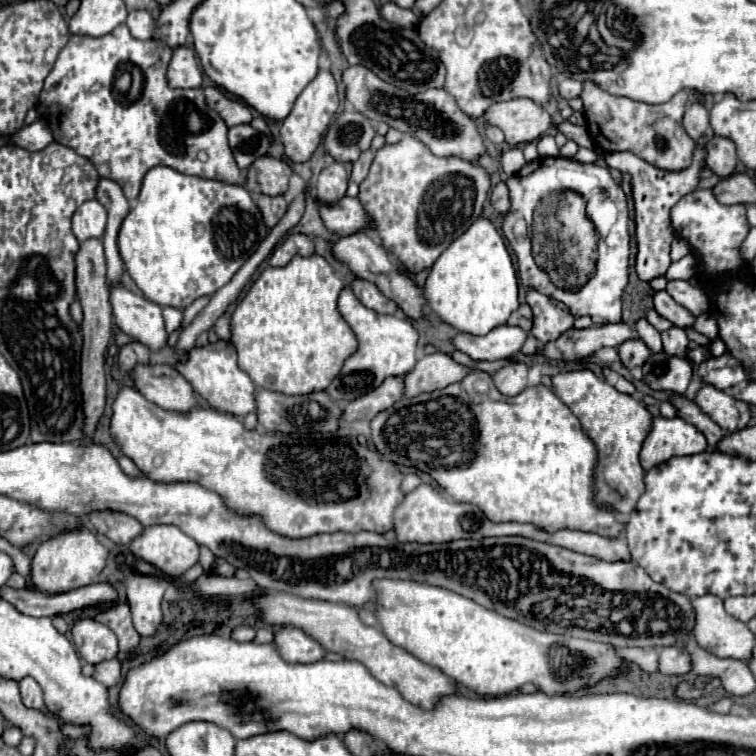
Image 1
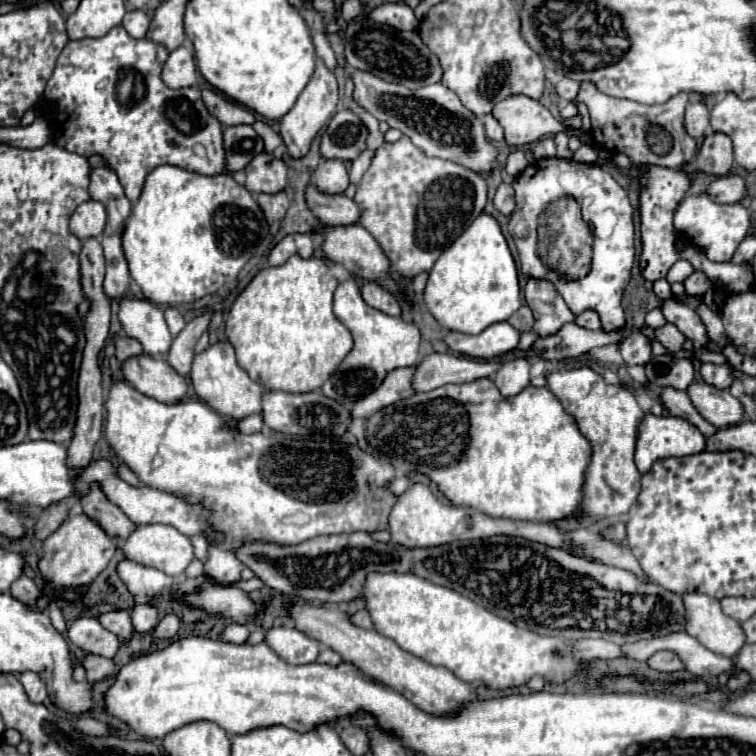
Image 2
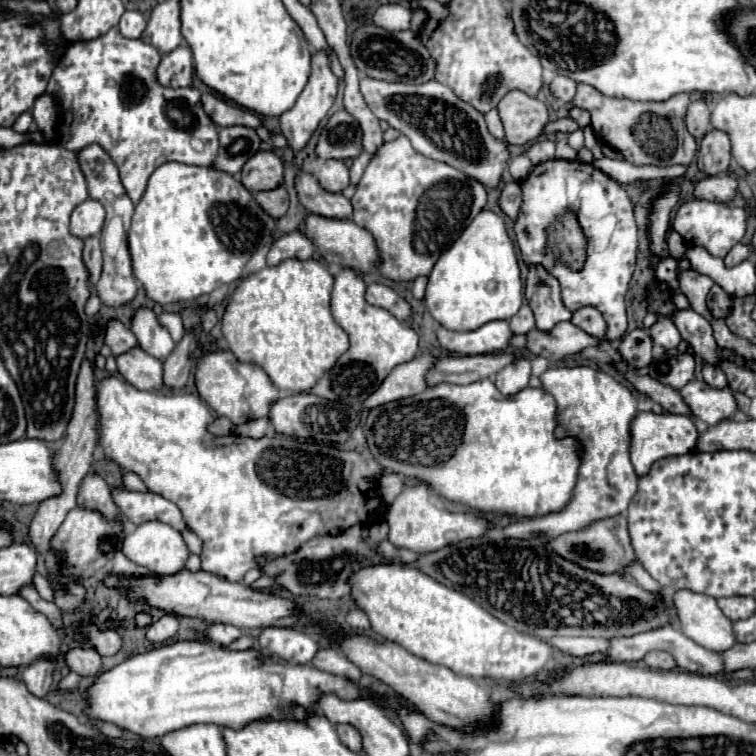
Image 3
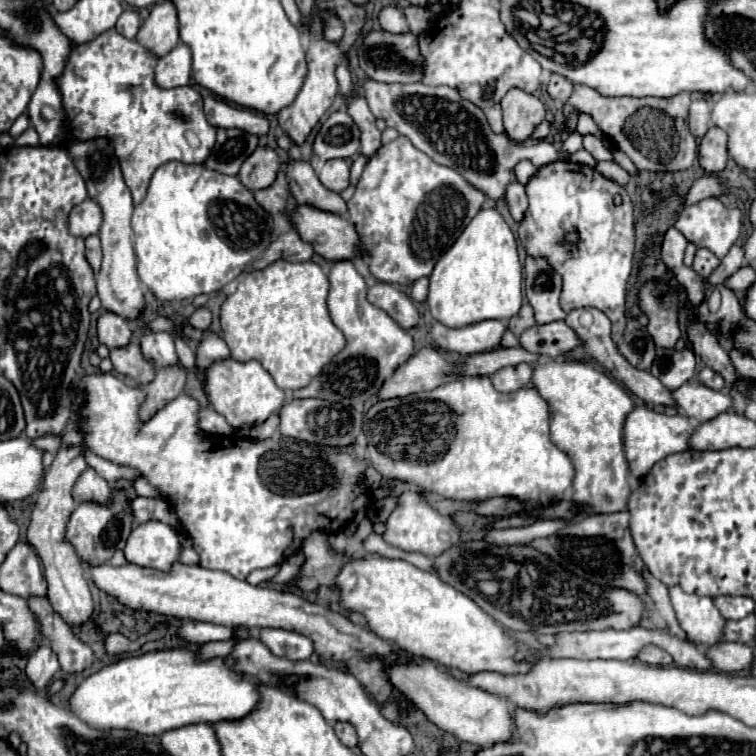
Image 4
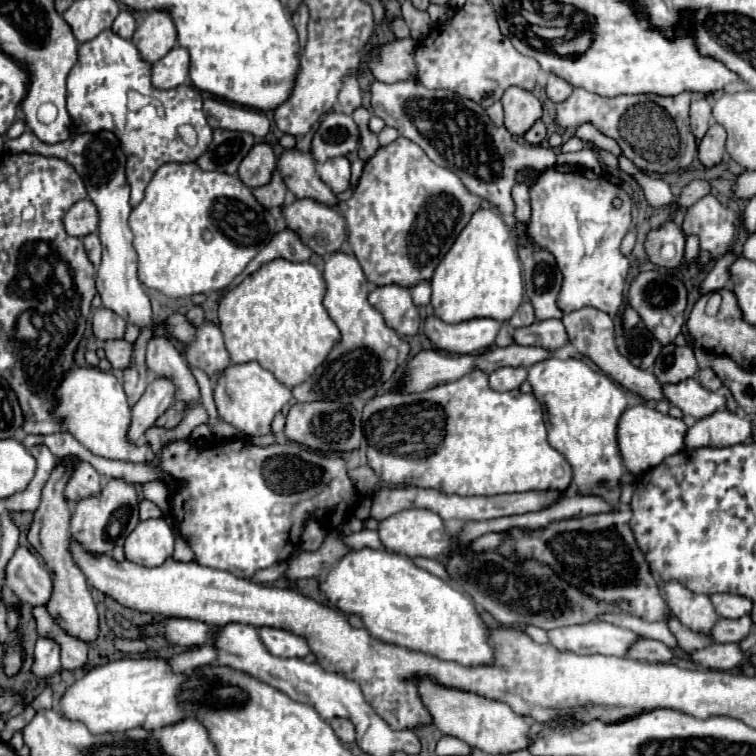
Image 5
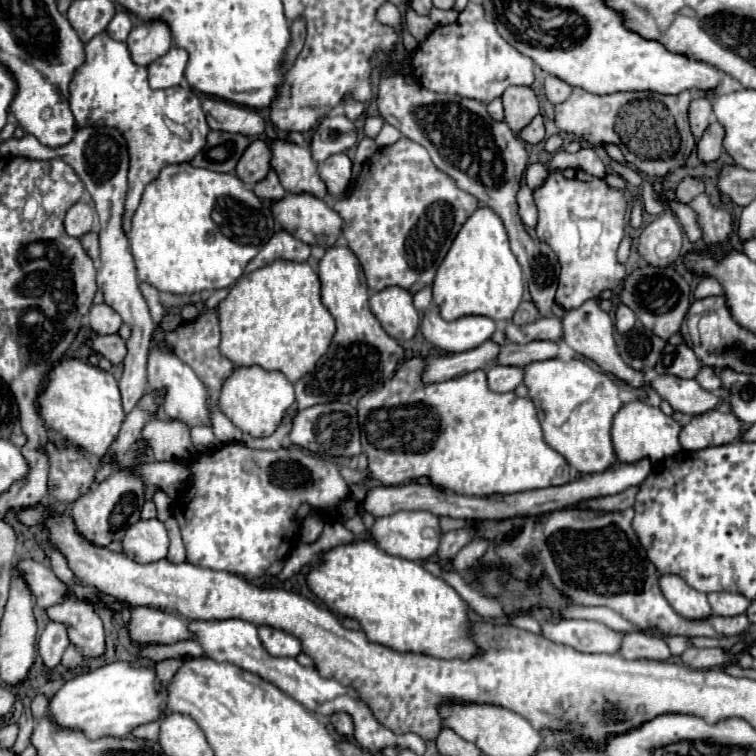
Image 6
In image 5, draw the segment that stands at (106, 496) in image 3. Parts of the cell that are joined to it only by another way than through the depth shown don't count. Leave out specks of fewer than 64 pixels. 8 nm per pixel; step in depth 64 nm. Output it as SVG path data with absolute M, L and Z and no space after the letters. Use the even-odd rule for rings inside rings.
M78 460L78 466L74 466L74 474L70 474L70 482L66 484L66 500L78 502L86 496L98 494L102 490L102 476L88 464Z

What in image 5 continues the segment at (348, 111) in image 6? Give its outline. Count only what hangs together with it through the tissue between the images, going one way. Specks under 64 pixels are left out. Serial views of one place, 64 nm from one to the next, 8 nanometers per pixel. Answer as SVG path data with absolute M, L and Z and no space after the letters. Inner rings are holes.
M350 76L350 78L344 80L344 88L338 94L338 102L342 106L342 112L346 112L346 114L352 114L356 108L362 106L360 86L358 86L358 80L354 76Z

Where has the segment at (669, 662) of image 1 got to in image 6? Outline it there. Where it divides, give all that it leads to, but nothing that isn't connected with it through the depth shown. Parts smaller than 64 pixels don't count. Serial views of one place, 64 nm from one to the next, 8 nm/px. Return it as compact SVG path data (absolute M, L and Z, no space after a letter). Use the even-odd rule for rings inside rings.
M626 632L622 638L622 646L618 650L622 658L638 660L638 658L648 658L648 660L668 660L670 658L670 648L666 640L646 636L642 632Z

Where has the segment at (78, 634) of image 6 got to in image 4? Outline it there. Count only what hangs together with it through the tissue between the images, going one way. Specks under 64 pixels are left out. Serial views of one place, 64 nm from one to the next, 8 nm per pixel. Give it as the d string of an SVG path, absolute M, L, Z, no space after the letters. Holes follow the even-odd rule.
M72 416L64 434L64 444L60 452L56 454L50 470L44 476L42 490L36 494L36 506L32 510L32 522L28 526L28 542L30 546L36 548L36 554L40 556L46 572L46 582L48 582L48 600L62 616L62 620L68 626L84 626L92 612L94 612L94 602L88 590L88 578L82 560L78 558L74 546L66 542L66 524L70 514L74 512L74 500L72 500L72 486L80 472L88 466L84 460L84 440L78 430L78 418Z

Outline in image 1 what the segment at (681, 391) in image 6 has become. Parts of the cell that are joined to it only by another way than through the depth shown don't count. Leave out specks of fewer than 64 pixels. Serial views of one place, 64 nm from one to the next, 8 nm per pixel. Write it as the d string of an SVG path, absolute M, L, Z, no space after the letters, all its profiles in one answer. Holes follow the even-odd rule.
M704 384L696 396L696 406L710 416L724 432L736 432L750 424L750 410L748 404L742 400L734 400L734 396L718 390L710 384Z

